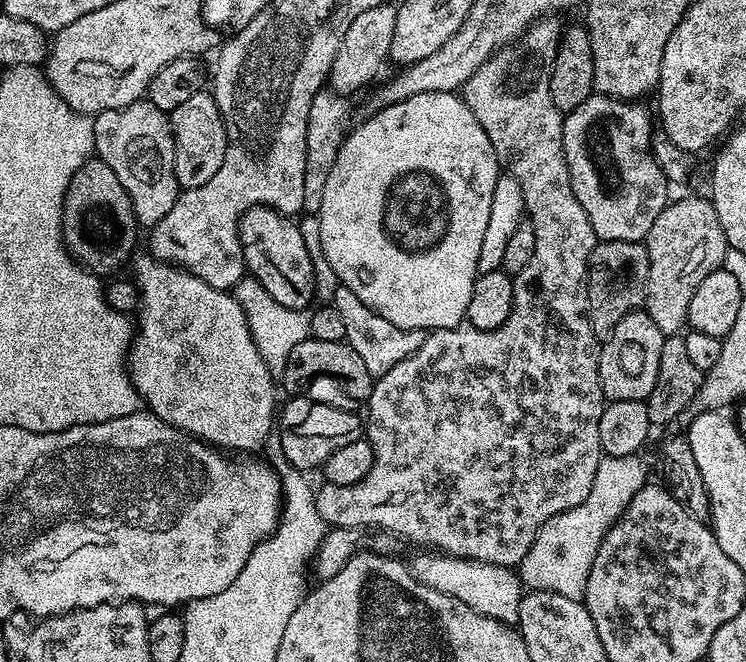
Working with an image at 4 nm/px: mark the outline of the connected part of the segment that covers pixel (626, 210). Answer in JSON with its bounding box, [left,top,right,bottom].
[564,94,670,241]

